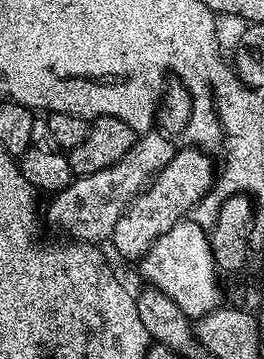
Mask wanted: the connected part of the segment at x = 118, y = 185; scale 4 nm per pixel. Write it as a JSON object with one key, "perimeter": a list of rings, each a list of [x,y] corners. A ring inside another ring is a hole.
{"perimeter":[[[142,133],[135,138],[132,149],[116,161],[108,169],[100,169],[100,173],[80,175],[65,189],[57,192],[50,203],[50,219],[62,231],[75,235],[75,240],[98,241],[109,240],[114,234],[114,226],[118,218],[124,214],[128,204],[139,195],[154,176],[172,161],[176,144],[166,135]]]}

